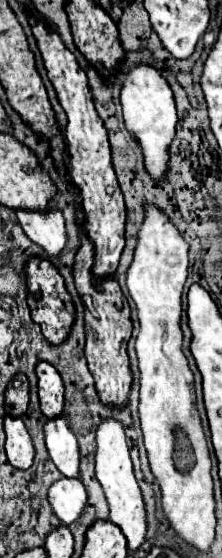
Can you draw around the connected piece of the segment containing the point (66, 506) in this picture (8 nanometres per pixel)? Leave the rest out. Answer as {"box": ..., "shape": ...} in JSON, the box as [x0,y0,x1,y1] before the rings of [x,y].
{"box":[49,479,87,523],"shape":[[[59,479],[55,481],[55,485],[51,485],[49,489],[49,501],[51,501],[51,507],[55,511],[55,515],[65,523],[75,523],[85,505],[87,505],[87,491],[85,491],[85,485],[81,481],[75,481],[75,479]]]}

